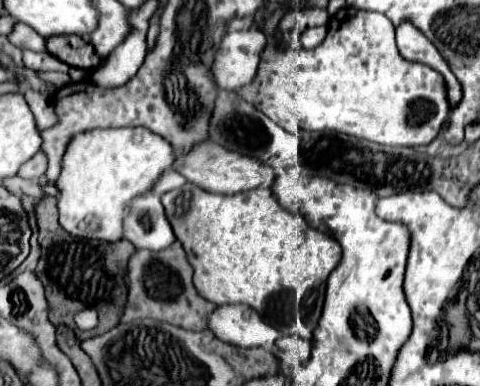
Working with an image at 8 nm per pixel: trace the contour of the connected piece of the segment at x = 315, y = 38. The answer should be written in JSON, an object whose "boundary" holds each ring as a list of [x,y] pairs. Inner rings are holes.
{"boundary":[[[315,27],[315,29],[305,29],[305,33],[301,33],[301,45],[303,49],[313,49],[317,47],[327,35],[327,27]]]}

